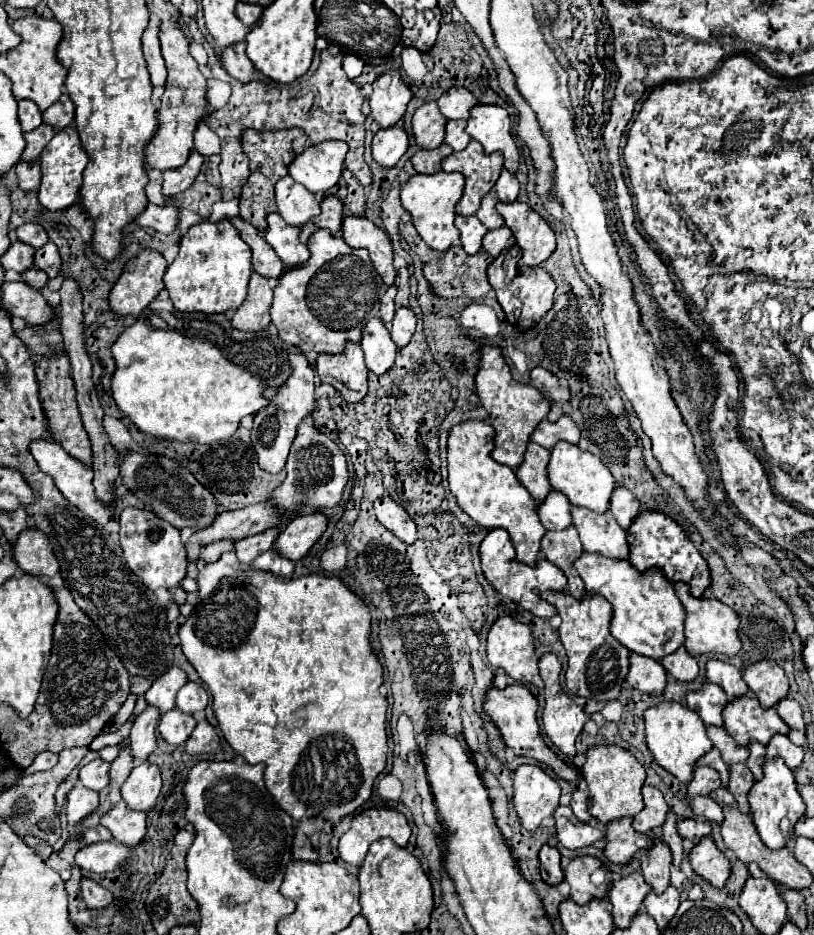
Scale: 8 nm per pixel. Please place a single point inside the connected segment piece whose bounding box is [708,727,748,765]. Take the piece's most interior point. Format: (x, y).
(731, 753)

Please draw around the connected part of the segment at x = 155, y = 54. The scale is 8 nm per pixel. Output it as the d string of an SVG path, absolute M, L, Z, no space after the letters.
M150 15L150 25L142 37L144 57L148 63L148 71L150 71L150 83L154 87L162 87L166 83L166 67L164 67L164 57L160 51L158 27L160 27L160 19L156 15Z

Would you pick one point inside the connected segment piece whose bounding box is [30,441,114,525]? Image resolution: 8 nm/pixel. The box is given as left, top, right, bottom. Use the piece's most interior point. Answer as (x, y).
(74, 480)

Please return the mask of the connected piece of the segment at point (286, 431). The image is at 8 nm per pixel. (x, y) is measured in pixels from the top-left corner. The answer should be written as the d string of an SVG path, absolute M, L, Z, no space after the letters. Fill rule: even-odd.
M290 353L290 365L292 365L292 375L286 381L284 387L278 391L266 389L266 395L270 397L270 405L262 409L254 417L254 427L252 427L252 445L258 455L258 465L260 469L268 473L278 473L284 469L290 445L296 437L296 427L300 421L316 411L316 399L314 399L314 389L316 389L316 371L312 365L306 361L304 355Z

